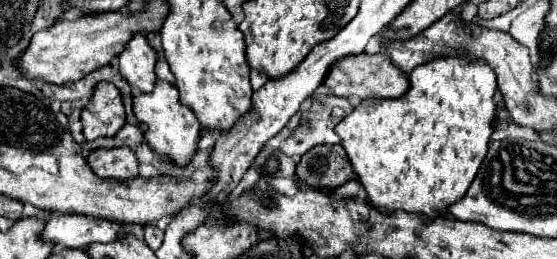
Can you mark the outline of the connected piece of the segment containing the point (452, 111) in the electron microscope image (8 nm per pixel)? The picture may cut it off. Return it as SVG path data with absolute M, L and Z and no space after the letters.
M445 57L423 63L409 73L409 81L411 87L401 99L363 99L339 121L335 133L341 137L341 145L371 205L379 211L385 209L385 213L403 209L433 219L443 215L449 205L467 193L487 155L495 121L493 95L497 91L497 81L487 63L467 63L467 57Z

